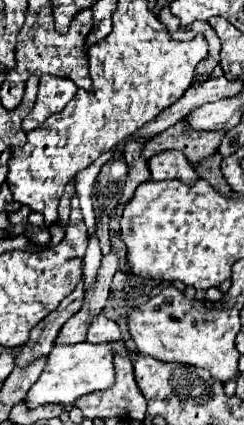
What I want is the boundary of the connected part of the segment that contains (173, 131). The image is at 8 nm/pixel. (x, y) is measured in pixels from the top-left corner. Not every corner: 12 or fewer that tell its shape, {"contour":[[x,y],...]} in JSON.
{"contour":[[178,122],[152,136],[142,152],[178,148],[196,164],[216,152],[224,132]]}

